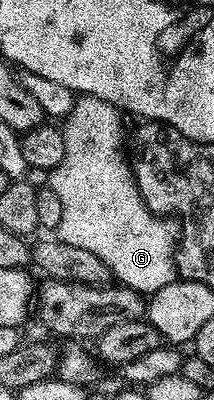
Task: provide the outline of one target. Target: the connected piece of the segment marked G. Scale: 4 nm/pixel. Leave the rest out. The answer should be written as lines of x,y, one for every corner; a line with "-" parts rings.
85,94
77,97
74,108
69,112
68,117
63,119
62,129
64,132
65,152
62,160
57,164
56,169
50,174
50,188
58,196
58,200
62,200
62,220
60,221
60,229
58,231
58,238
66,244
73,245
77,248
84,248
92,252
98,259
109,266
111,273
114,275
115,281
122,286
128,286
132,290
137,290
139,294
150,296
154,292
158,292
158,288
162,288
166,284
170,284
174,280
174,234
168,231
168,226
163,217
157,216
146,205
143,198
141,198
136,182
130,173
129,163
120,155
120,149
123,148
124,142
126,146
126,130
124,134
124,122
121,111
117,110
115,106
111,106
106,100
98,100
94,96

